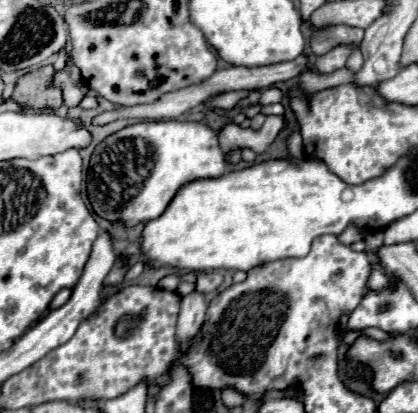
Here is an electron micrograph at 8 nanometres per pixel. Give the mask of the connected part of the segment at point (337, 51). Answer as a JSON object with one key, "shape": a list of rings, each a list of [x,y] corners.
{"shape":[[[340,44],[340,46],[332,48],[330,52],[326,52],[324,56],[320,56],[320,58],[316,60],[316,68],[318,68],[318,72],[328,74],[328,72],[334,72],[334,70],[342,68],[342,66],[346,64],[348,56],[352,54],[352,50],[354,50],[354,48],[352,48],[350,44]]]}

